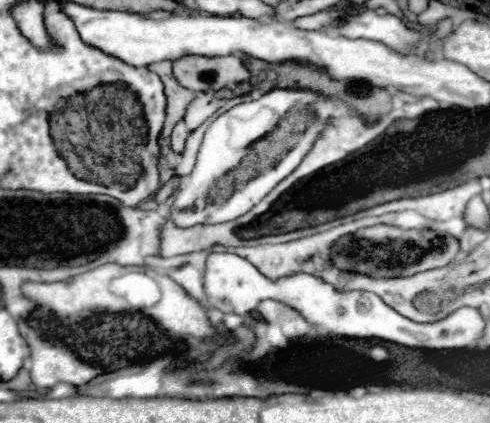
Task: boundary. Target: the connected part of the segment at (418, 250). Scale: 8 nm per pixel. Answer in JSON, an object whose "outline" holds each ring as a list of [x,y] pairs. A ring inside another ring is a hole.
{"outline":[[[390,225],[358,229],[354,235],[342,237],[332,251],[332,261],[338,269],[360,271],[376,277],[408,277],[428,269],[448,265],[458,253],[458,241],[436,231],[410,231]]]}

